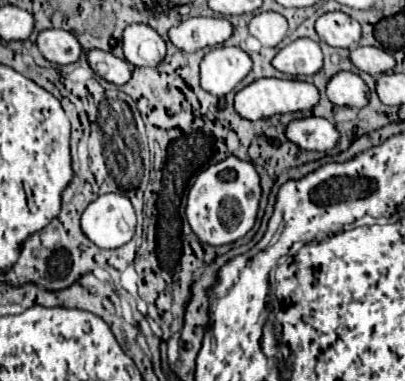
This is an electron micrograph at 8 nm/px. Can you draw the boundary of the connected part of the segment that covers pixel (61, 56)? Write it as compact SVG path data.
M44 29L36 37L36 45L40 53L56 65L68 65L78 61L80 57L80 43L78 39L64 31L64 29Z

